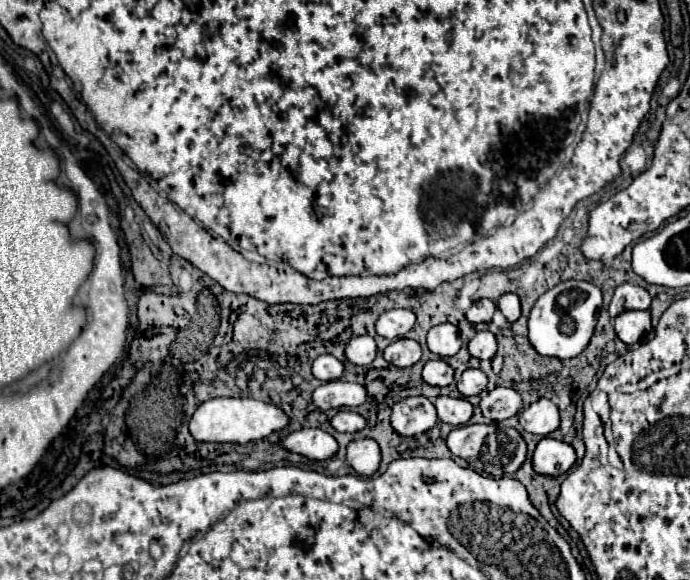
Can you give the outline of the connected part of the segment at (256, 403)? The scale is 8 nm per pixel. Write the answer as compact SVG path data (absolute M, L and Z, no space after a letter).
M212 398L202 402L192 420L190 420L190 434L198 442L238 442L246 444L250 440L260 440L276 430L282 430L288 424L286 414L266 402L254 398Z

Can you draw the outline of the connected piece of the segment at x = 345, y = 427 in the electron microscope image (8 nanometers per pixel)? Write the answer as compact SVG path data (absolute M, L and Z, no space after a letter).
M340 410L334 418L332 418L332 426L338 432L360 432L366 426L366 420L352 410Z

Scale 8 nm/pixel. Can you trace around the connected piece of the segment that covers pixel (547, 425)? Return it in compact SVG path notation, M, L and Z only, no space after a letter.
M540 398L520 414L520 426L536 436L550 436L560 426L558 408L552 400Z

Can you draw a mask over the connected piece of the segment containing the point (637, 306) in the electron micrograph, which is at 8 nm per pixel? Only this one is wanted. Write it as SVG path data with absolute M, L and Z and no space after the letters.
M624 282L616 288L608 312L614 320L618 314L622 314L626 310L648 310L650 302L652 302L652 298L644 288L630 284L630 282Z

